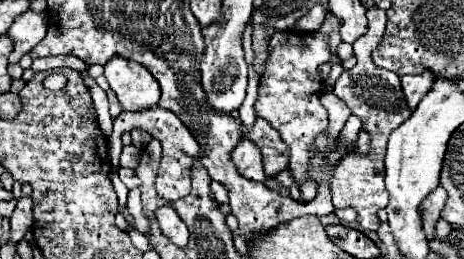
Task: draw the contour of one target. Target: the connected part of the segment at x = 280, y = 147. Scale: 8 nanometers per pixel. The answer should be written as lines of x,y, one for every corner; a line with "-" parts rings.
257,119
249,139
261,149
263,153
263,165
265,165
265,175
277,177
281,171
287,169
289,165
289,147
279,139
279,133
265,121

